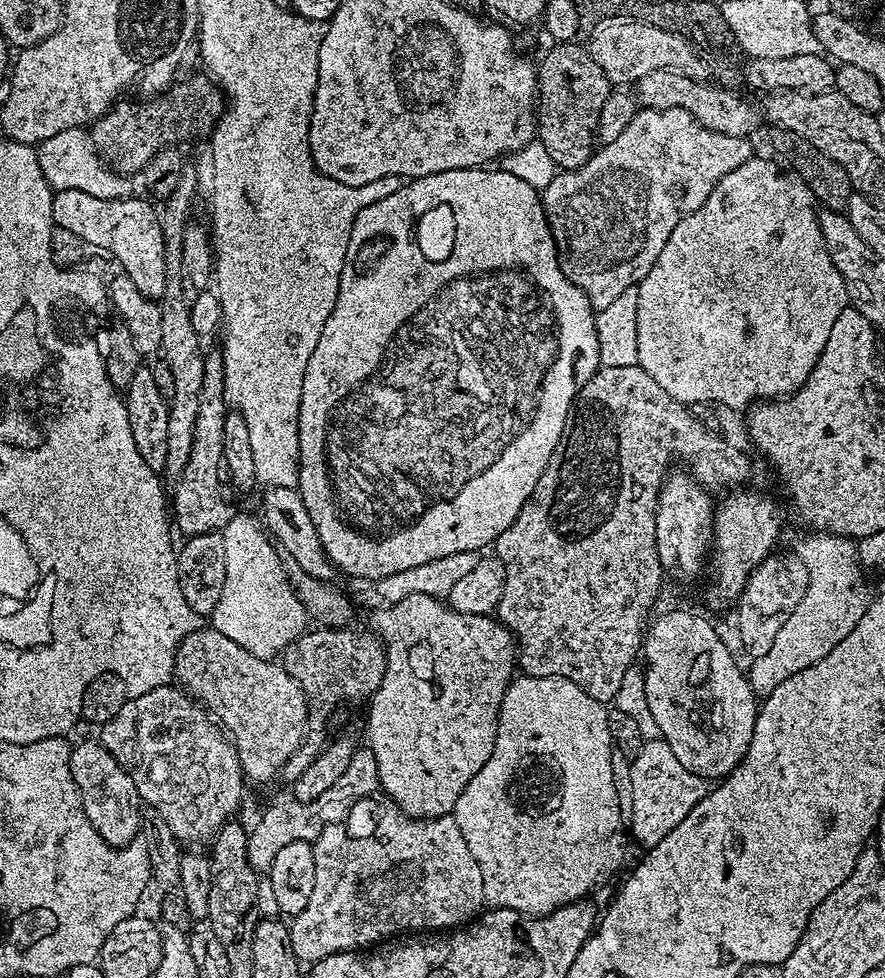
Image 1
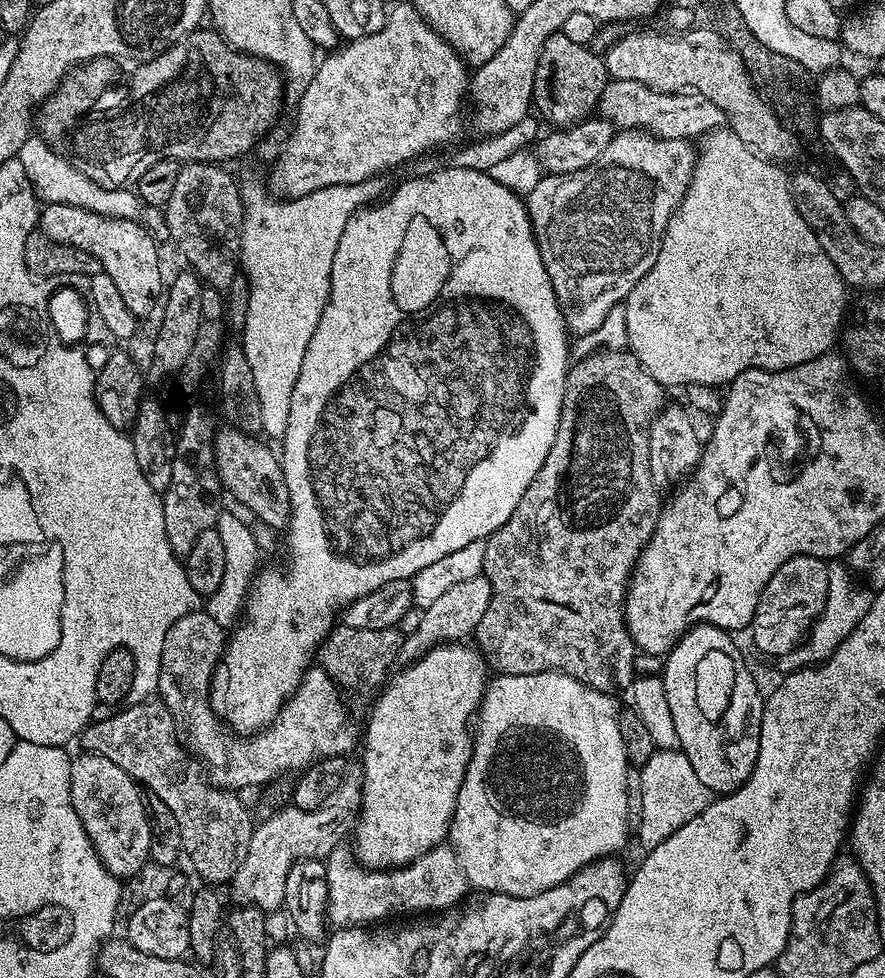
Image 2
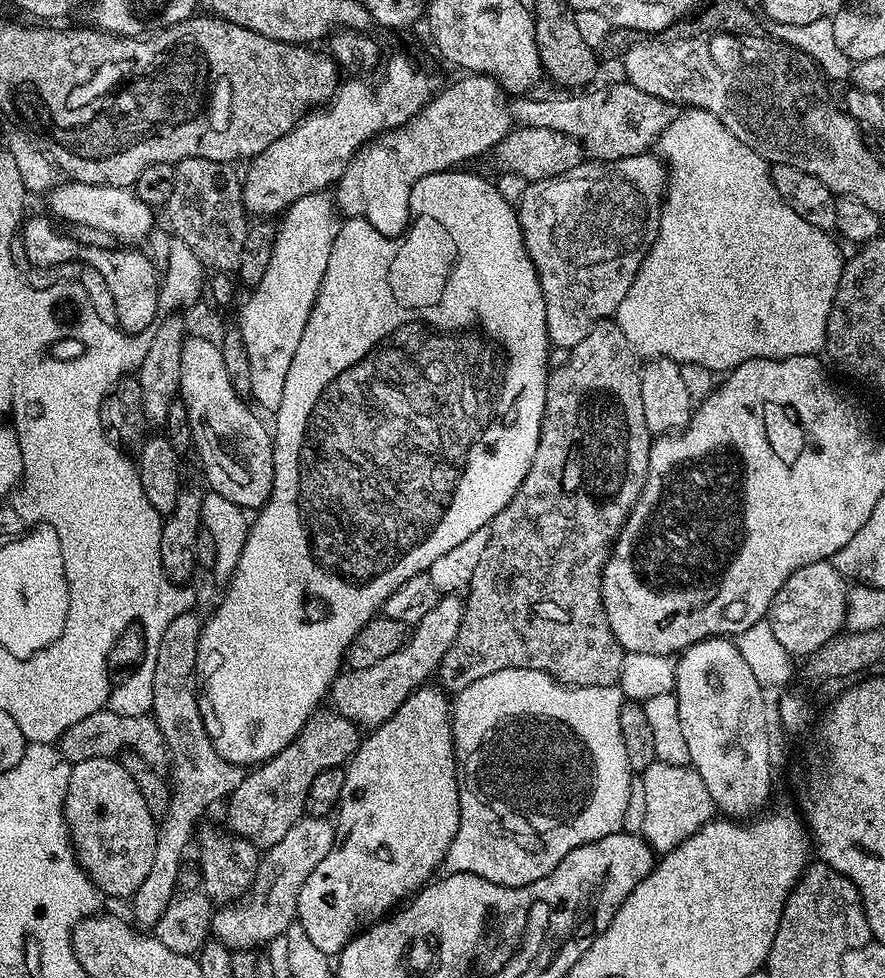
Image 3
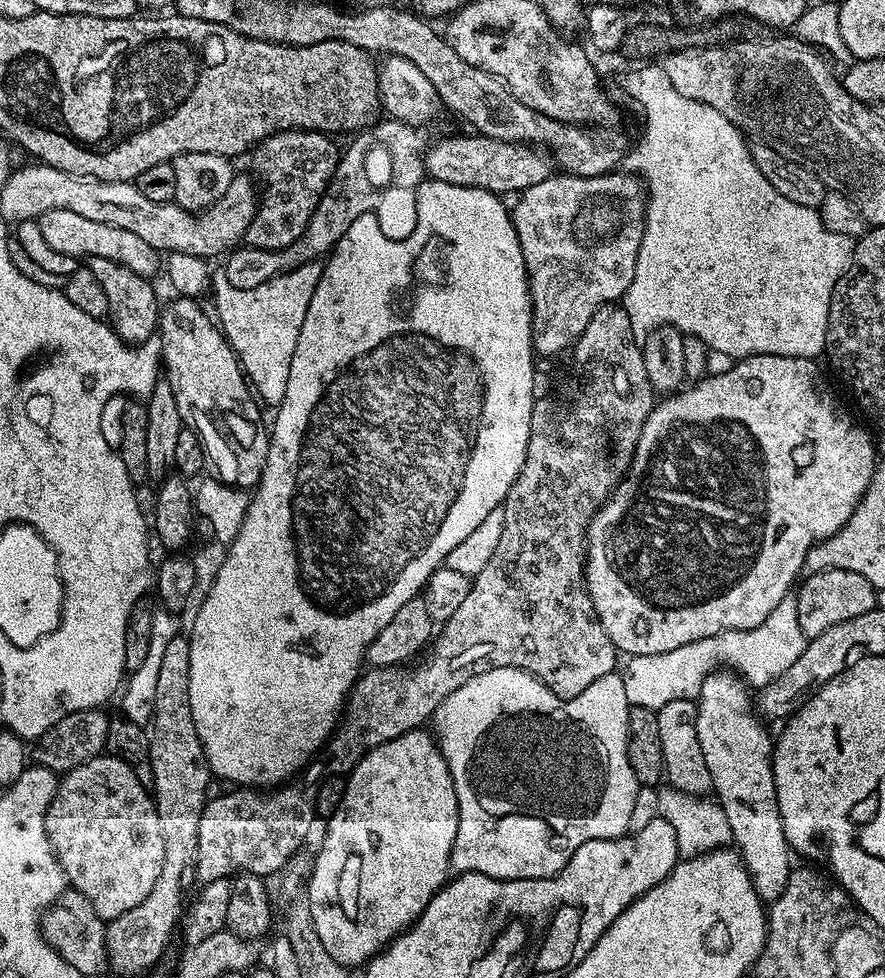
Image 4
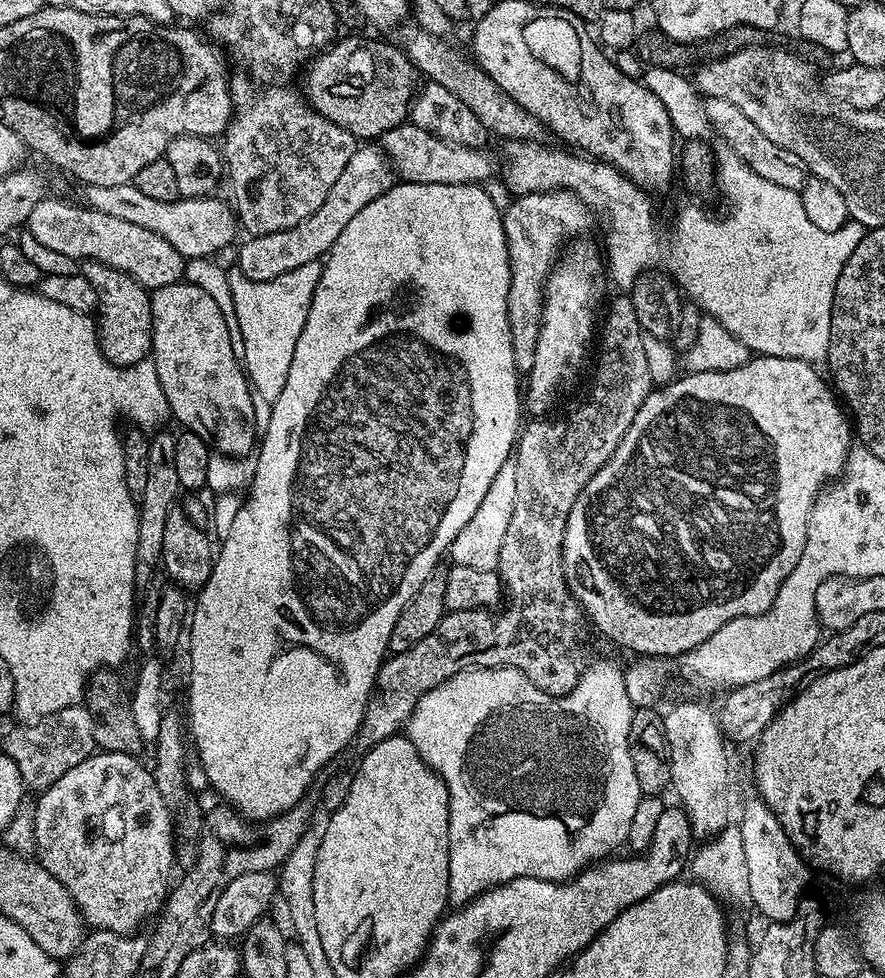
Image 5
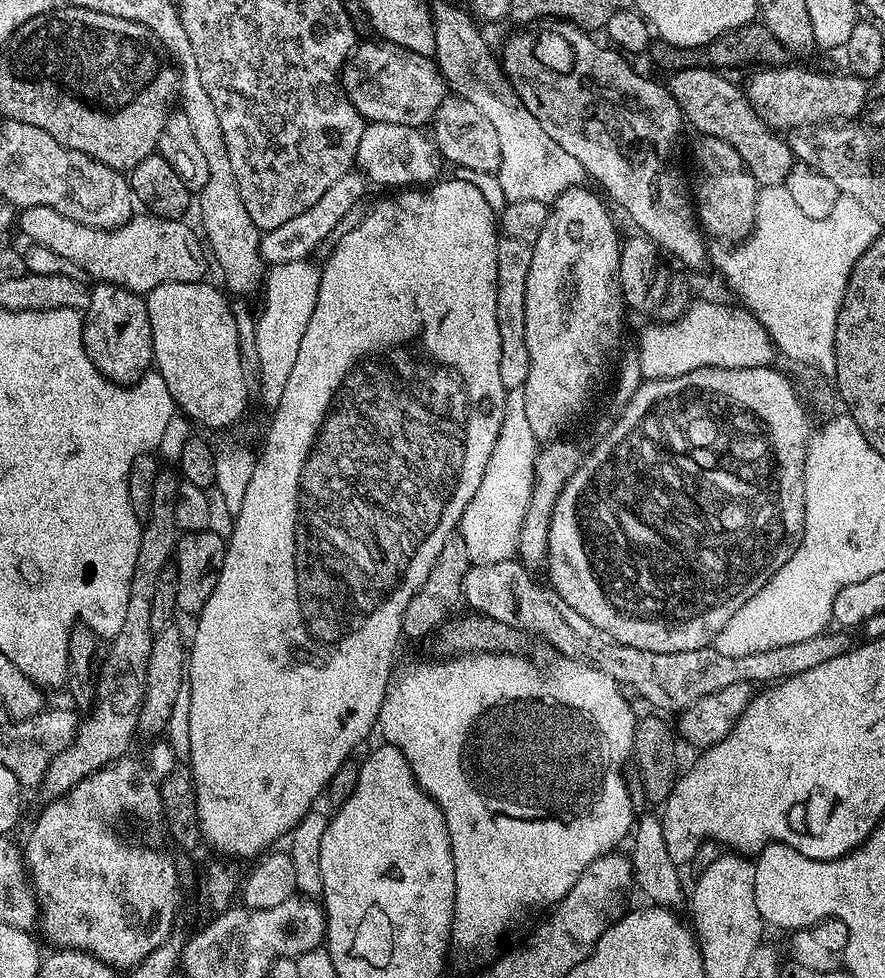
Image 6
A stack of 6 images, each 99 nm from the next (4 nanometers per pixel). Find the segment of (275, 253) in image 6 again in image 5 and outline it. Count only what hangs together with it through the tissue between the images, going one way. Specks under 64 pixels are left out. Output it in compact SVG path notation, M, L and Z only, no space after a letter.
M372 142L357 147L356 152L350 154L350 162L346 162L338 182L330 186L326 202L322 202L322 206L318 206L318 210L310 214L310 218L290 230L278 230L274 234L248 236L245 239L238 259L242 274L254 282L268 282L306 263L314 263L327 257L334 242L338 242L338 234L346 230L346 222L350 222L350 218L354 218L354 214L358 214L362 206L370 206L370 202L374 202L374 198L378 198L390 186L389 181L384 181L384 168L386 169L386 157L383 147Z

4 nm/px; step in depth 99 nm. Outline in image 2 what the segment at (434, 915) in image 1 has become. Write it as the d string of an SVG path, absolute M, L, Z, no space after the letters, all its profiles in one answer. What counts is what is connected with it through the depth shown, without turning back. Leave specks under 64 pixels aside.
M447 843L432 848L414 862L400 868L369 870L359 863L347 847L336 848L326 857L328 869L328 910L326 920L336 928L376 926L387 916L400 918L403 912L436 914L463 901L470 885L456 857L456 849Z

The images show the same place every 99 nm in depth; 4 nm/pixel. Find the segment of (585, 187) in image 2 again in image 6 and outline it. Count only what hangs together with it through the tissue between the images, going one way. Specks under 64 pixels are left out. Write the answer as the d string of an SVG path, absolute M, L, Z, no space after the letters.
M542 202L508 203L504 211L499 213L496 222L496 309L498 339L502 342L502 355L498 357L498 375L506 390L523 388L530 374L530 350L526 350L526 274L530 274L530 258L534 258L534 246L538 246L538 234L542 234L542 226L546 226L549 211L549 205Z

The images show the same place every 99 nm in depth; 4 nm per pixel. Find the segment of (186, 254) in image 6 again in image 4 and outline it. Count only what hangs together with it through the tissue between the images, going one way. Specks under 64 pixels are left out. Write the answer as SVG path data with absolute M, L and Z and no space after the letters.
M46 210L46 214L40 216L39 223L47 245L58 250L58 254L77 258L110 258L110 262L118 262L126 266L126 270L134 270L134 274L145 278L155 277L159 268L161 271L161 253L150 246L150 242L138 238L138 234L122 230L122 226L106 226L106 222L94 222L82 214L73 214L71 210Z

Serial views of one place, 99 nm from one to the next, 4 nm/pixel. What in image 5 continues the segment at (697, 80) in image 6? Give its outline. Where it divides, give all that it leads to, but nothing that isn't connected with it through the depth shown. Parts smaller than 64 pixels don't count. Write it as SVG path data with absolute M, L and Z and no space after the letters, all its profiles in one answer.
M710 96L703 101L703 105L711 131L713 133L716 131L724 139L721 141L727 147L734 149L736 156L750 165L754 174L758 174L758 178L766 178L766 182L774 182L774 186L786 186L786 190L795 192L799 192L804 187L804 183L810 178L810 173L804 167L802 158L778 146L778 142L770 142L770 138L766 138L766 134L762 134L762 130L758 130L758 126L754 126L754 122L750 122L750 118L746 118L746 114L738 110L738 106L734 106L734 102L726 102L726 98Z

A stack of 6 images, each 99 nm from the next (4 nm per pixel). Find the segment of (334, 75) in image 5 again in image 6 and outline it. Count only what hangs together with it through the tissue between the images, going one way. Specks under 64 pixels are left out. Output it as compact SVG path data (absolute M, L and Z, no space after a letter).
M371 38L357 43L352 49L351 57L344 63L344 71L340 73L340 86L348 96L354 110L369 124L374 122L394 122L398 126L410 126L423 129L431 125L438 106L450 95L448 82L440 73L435 59L422 54L414 54L414 50L406 50L406 46L398 46L389 40Z

